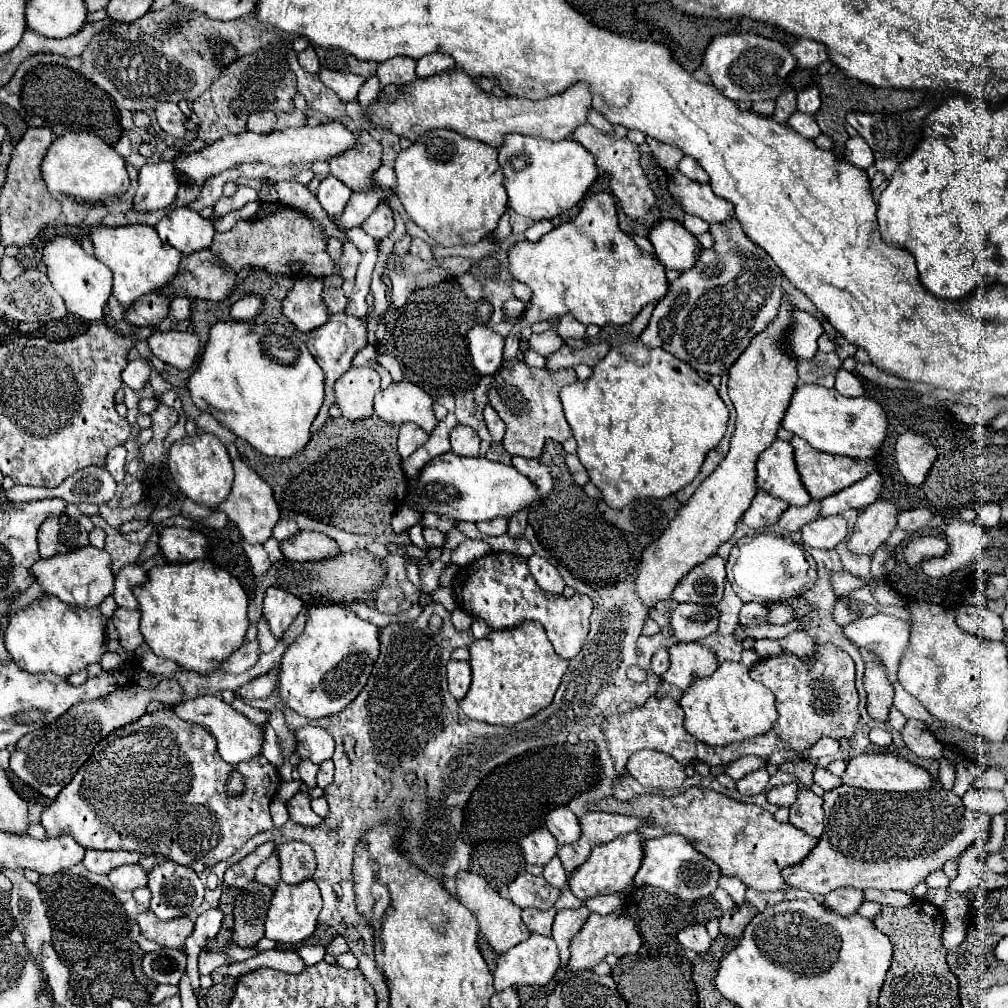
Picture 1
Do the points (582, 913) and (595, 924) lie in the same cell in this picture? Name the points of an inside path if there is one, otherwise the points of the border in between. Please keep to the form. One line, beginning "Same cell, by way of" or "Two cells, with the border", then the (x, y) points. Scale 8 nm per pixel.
Two cells, with the border (568, 966), (571, 955), (570, 943), (575, 937), (576, 929), (583, 927), (591, 913)

